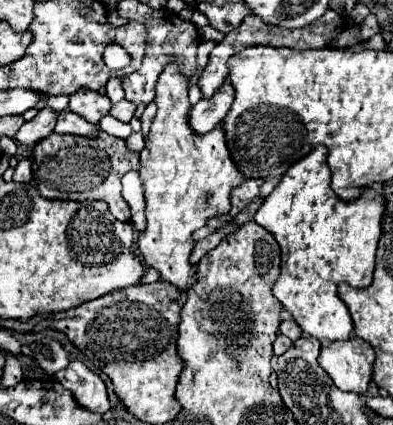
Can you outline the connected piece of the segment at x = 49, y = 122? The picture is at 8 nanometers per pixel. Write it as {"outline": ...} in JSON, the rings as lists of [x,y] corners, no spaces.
{"outline":[[[43,108],[31,122],[25,122],[17,132],[17,144],[21,150],[31,150],[39,140],[47,138],[57,122],[57,114],[49,108]]]}

